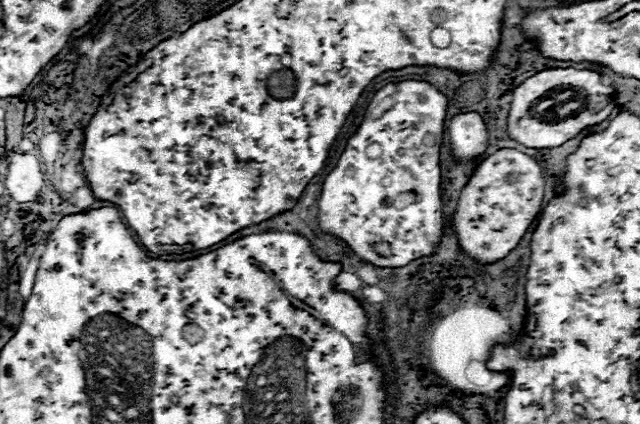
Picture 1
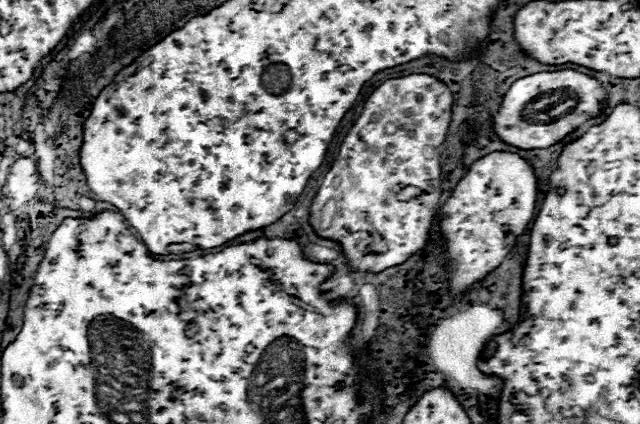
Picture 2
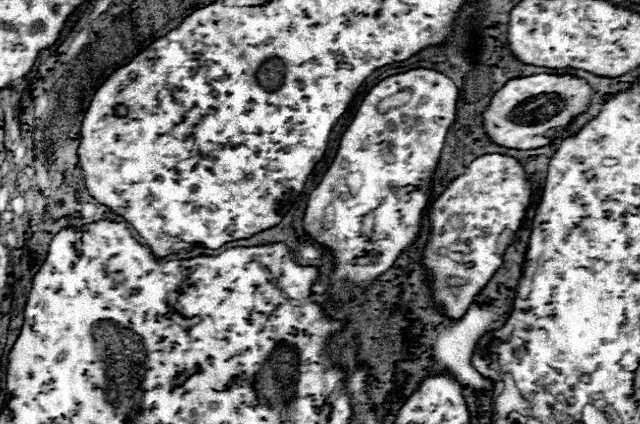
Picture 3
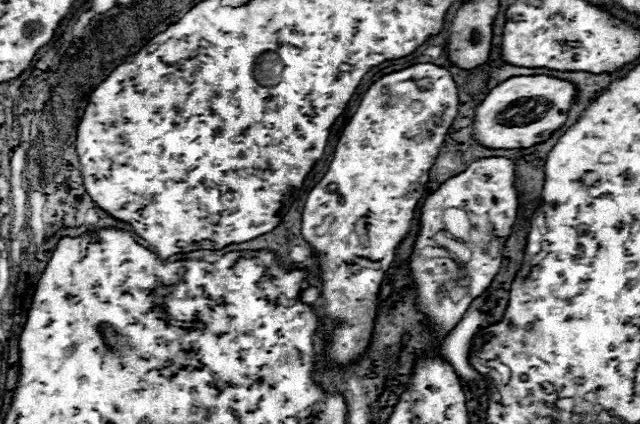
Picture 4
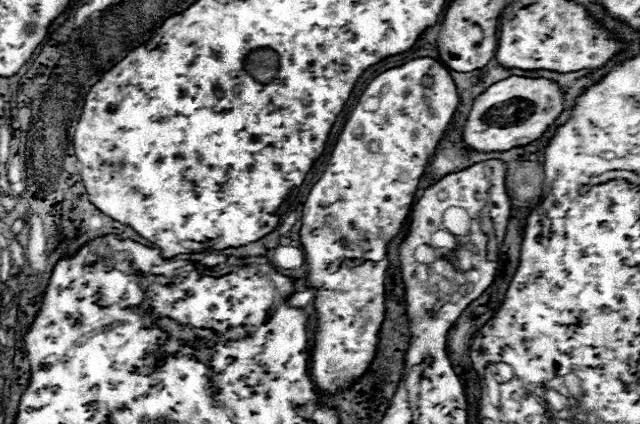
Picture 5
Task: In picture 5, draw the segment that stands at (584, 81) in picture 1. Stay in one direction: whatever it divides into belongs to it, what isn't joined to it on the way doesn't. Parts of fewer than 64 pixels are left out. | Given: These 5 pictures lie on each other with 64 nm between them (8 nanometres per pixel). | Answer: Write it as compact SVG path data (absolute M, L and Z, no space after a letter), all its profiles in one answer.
M510 76L492 84L480 94L470 110L464 126L464 142L480 152L504 152L516 146L526 146L546 134L564 110L564 90L548 78Z

